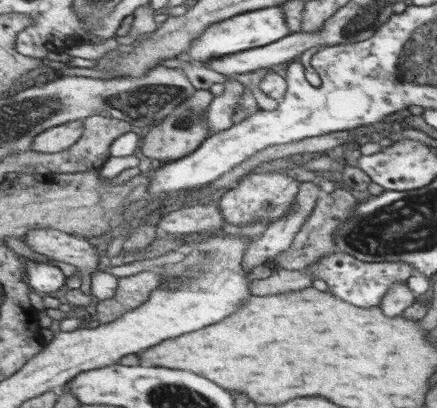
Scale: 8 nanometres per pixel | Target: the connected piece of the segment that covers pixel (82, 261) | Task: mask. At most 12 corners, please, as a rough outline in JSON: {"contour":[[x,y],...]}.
{"contour":[[52,228],[24,241],[50,260],[81,273],[80,291],[93,293],[100,255],[84,237]]}

